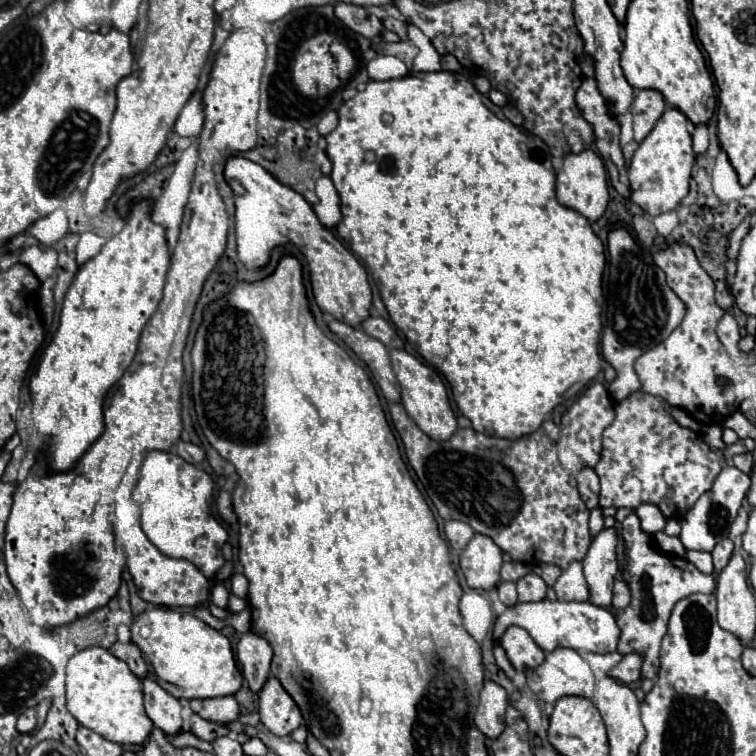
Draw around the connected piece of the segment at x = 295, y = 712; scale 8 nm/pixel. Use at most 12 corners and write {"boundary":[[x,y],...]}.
{"boundary":[[271,675],[259,691],[261,723],[291,735],[301,711]]}

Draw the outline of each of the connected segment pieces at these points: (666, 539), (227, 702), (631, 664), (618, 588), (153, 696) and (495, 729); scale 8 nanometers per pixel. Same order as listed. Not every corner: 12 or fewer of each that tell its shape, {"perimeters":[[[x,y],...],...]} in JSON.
{"perimeters":[[[663,531],[655,533],[657,545],[667,553],[685,555],[685,547],[677,537]],[[235,697],[191,699],[191,709],[213,723],[239,717]],[[629,653],[609,671],[613,679],[641,679],[641,655]],[[617,579],[613,607],[623,609],[631,601],[627,583]],[[151,677],[145,711],[167,735],[181,731],[181,703]],[[485,681],[475,713],[489,739],[505,729],[505,689]]]}

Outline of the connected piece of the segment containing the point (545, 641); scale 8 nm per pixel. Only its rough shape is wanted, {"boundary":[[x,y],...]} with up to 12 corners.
{"boundary":[[533,601],[507,607],[509,625],[545,653],[557,647],[611,653],[615,617],[593,603]]}

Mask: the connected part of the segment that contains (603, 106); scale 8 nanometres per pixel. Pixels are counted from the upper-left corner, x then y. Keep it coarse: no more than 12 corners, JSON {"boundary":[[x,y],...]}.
{"boundary":[[593,77],[577,89],[581,115],[595,127],[595,145],[611,185],[629,199],[619,121]]}

